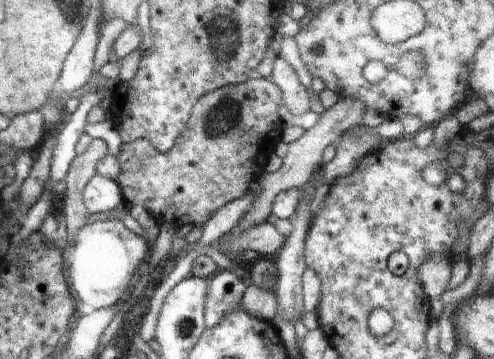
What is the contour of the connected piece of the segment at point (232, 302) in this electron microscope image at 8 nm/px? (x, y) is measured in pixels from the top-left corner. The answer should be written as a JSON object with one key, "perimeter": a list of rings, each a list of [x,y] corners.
{"perimeter":[[[219,269],[207,281],[204,301],[204,322],[206,328],[219,325],[243,299],[246,285],[234,271]]]}

